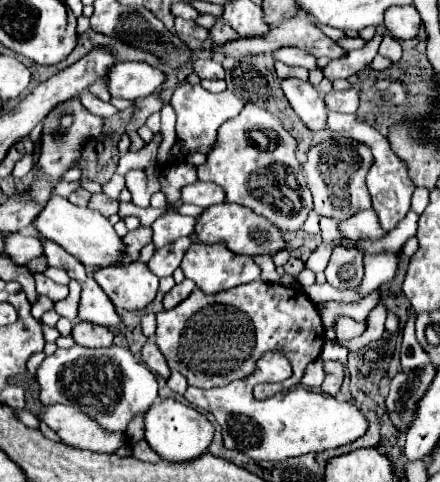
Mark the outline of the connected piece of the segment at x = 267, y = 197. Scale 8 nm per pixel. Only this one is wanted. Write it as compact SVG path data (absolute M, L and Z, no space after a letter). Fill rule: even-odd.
M246 104L244 110L232 118L226 120L220 126L218 138L214 148L210 148L208 158L202 166L196 168L198 172L198 180L202 182L214 182L218 186L224 188L226 192L226 202L230 204L240 204L246 208L252 208L252 212L268 218L272 224L276 224L276 228L280 228L280 232L296 232L302 228L302 224L306 222L308 212L312 210L312 196L310 196L310 188L306 184L306 178L302 176L302 166L296 160L296 140L292 138L292 134L282 126L280 118L264 108L258 108L256 104ZM248 128L272 128L274 132L264 138L264 146L258 144L252 136L248 136ZM272 164L282 164L276 172L272 172Z

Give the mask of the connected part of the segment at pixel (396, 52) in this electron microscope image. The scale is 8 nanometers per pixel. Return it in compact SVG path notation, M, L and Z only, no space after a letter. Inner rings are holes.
M386 34L384 40L382 40L382 44L380 44L380 54L386 56L386 58L390 58L392 62L398 62L400 56L402 56L402 46L400 46L400 42L394 36Z

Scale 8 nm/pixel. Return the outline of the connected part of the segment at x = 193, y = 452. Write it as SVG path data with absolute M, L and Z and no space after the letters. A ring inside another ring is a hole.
M172 398L152 404L152 408L144 414L144 424L146 442L152 446L154 452L158 452L168 462L196 460L208 452L208 446L214 440L214 426L208 422L208 418L202 416L198 410Z

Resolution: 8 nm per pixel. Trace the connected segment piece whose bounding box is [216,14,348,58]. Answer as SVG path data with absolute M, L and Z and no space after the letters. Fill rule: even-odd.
M294 16L292 20L284 20L280 26L274 26L266 36L260 36L260 38L238 38L230 44L224 44L222 48L216 48L216 54L222 54L222 56L234 56L234 58L240 58L240 56L246 56L246 54L258 54L258 52L270 52L274 54L278 48L284 48L284 46L296 46L296 48L302 48L310 54L314 54L316 58L320 56L328 56L328 58L342 58L348 54L346 48L342 48L340 44L336 44L334 40L330 40L318 26L310 24L310 20L306 16Z

